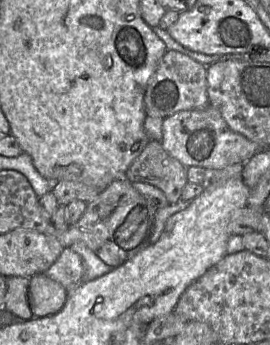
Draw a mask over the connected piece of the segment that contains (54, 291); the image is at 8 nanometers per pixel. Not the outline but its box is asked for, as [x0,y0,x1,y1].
[28,274,67,317]

